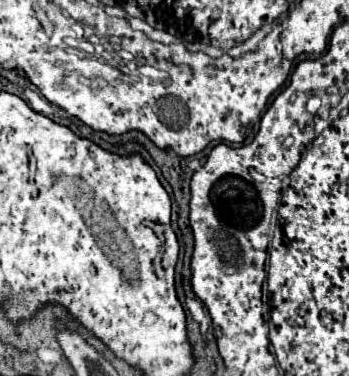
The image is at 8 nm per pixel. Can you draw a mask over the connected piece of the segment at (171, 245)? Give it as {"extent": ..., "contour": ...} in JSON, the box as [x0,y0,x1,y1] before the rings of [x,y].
{"extent":[162,228,180,272],"contour":[[[166,228],[164,236],[166,238],[164,238],[164,260],[162,260],[162,264],[164,264],[166,272],[174,272],[180,246],[178,246],[178,240],[176,240],[176,234],[174,234],[172,228]]]}

